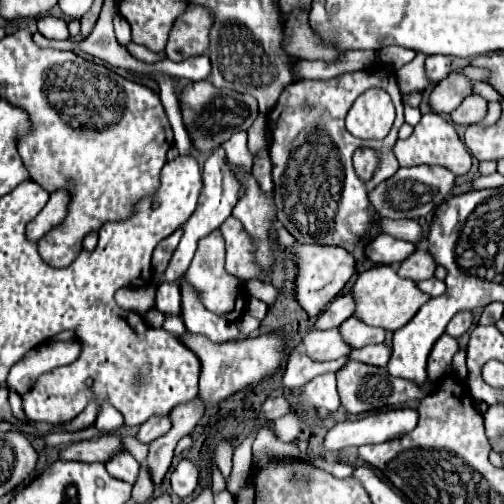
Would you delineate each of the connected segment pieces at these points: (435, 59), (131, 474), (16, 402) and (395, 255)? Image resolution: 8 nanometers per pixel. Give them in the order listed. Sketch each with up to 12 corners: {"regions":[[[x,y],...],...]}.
{"regions":[[[444,55],[427,56],[425,69],[434,85],[446,78],[451,58]],[[124,451],[108,461],[112,477],[134,485],[140,463]],[[10,391],[10,407],[18,421],[30,423],[22,411],[22,399]],[[382,233],[366,247],[374,263],[406,261],[416,247]]]}

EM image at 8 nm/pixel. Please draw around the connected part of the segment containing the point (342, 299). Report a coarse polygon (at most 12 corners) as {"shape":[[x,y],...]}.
{"shape":[[352,293],[338,295],[318,315],[316,329],[340,327],[356,311]]}

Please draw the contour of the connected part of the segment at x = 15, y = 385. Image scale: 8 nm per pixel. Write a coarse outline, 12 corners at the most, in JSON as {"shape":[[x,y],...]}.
{"shape":[[76,339],[42,343],[10,369],[8,387],[24,395],[40,375],[76,361]]}

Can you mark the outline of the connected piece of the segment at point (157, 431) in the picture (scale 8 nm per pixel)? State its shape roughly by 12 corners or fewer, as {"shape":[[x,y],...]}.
{"shape":[[154,415],[140,425],[136,439],[158,439],[172,427],[170,415]]}

